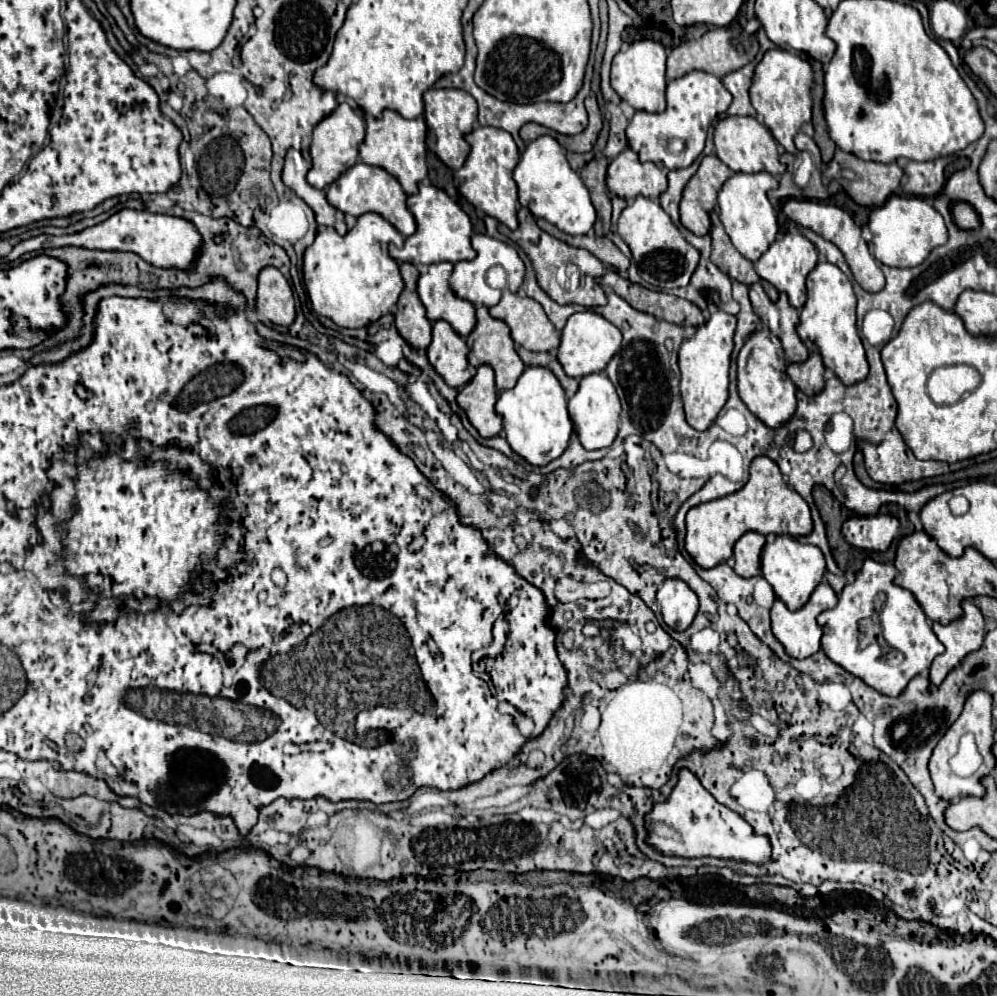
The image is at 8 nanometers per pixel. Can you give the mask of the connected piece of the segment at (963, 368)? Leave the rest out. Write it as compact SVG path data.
M951 365L937 369L939 375L931 375L927 389L937 405L957 403L963 393L973 391L981 383L981 375L969 365Z

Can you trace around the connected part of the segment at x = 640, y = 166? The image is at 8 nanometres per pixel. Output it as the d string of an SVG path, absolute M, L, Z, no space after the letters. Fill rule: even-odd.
M627 147L625 151L621 151L609 163L609 169L607 169L607 187L609 187L611 193L619 195L621 199L635 199L637 195L653 199L653 197L659 197L667 189L667 175L655 163L641 163L637 159L637 153Z

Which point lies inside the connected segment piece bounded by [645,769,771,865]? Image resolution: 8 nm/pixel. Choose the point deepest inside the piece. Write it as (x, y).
(696, 825)

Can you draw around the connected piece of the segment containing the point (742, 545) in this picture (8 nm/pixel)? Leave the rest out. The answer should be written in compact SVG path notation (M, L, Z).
M745 533L733 547L733 571L741 577L757 577L761 573L761 549L765 545L765 535Z

